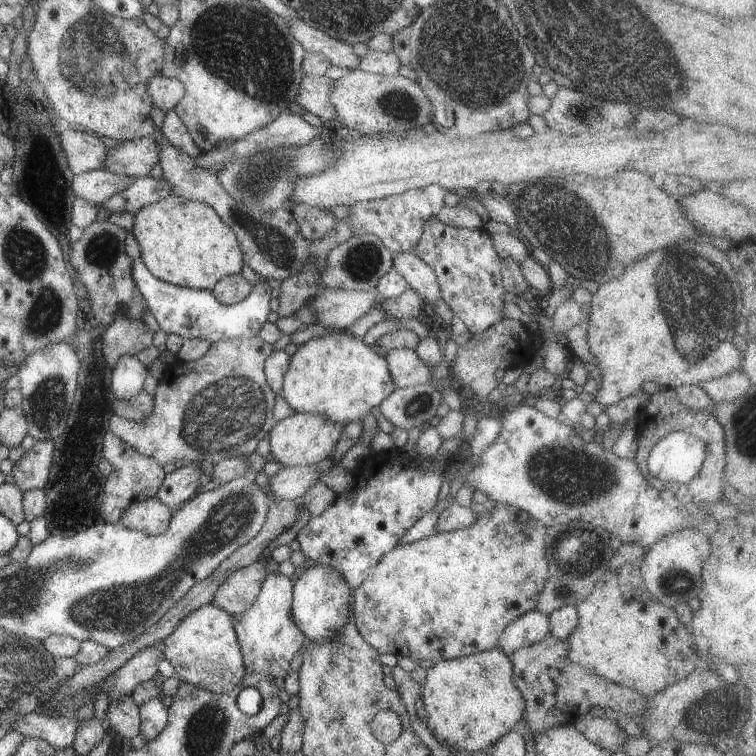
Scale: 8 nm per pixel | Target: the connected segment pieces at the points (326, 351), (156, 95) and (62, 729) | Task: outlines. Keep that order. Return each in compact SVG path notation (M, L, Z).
M343 330L320 331L317 336L297 345L293 355L289 357L287 370L282 374L280 393L295 413L323 415L326 421L343 423L354 430L366 412L375 411L383 398L395 389L384 356L365 345L358 336Z
M161 74L149 78L145 88L152 100L152 106L161 109L164 113L173 109L184 93L184 86L180 80L170 79Z
M33 710L17 715L11 722L11 730L23 737L45 740L53 748L63 749L72 746L77 720L67 716L45 716Z

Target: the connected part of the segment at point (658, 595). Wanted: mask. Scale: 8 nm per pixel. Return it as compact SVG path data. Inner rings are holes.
M681 527L679 530L659 537L643 555L640 573L647 590L661 604L674 608L679 603L687 603L701 590L701 567L709 556L709 535L706 530Z

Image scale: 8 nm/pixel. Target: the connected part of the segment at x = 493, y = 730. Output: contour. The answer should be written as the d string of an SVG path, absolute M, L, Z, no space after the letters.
M501 649L435 662L420 684L426 728L443 748L457 746L467 752L483 751L515 727L525 706L512 681L510 658Z

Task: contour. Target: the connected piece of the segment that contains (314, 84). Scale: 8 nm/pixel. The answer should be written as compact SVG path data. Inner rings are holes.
M303 75L297 89L295 102L304 111L314 114L321 120L333 120L334 109L330 105L328 94L332 87L332 81L325 75L318 77L313 75Z

